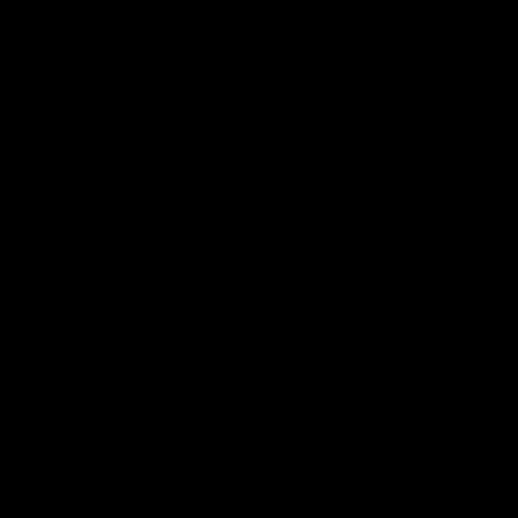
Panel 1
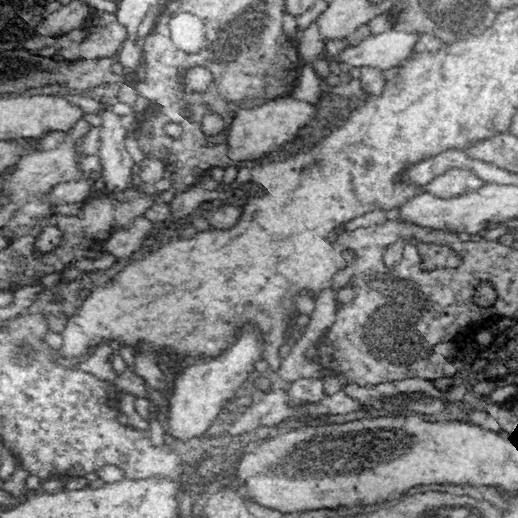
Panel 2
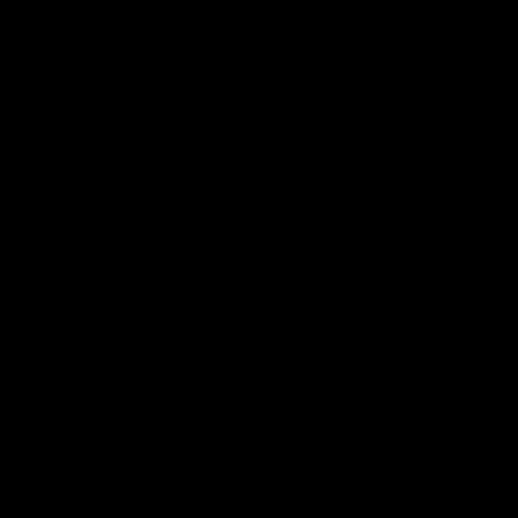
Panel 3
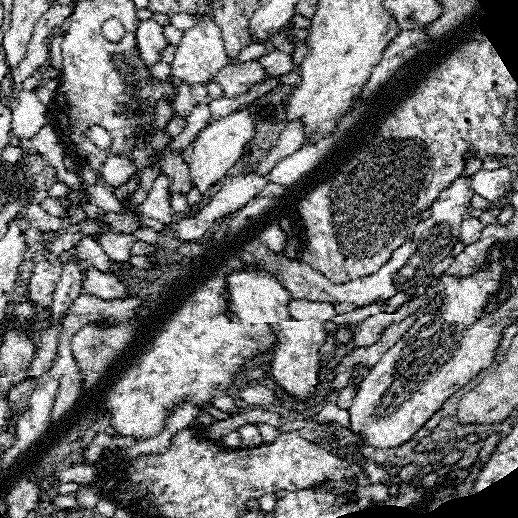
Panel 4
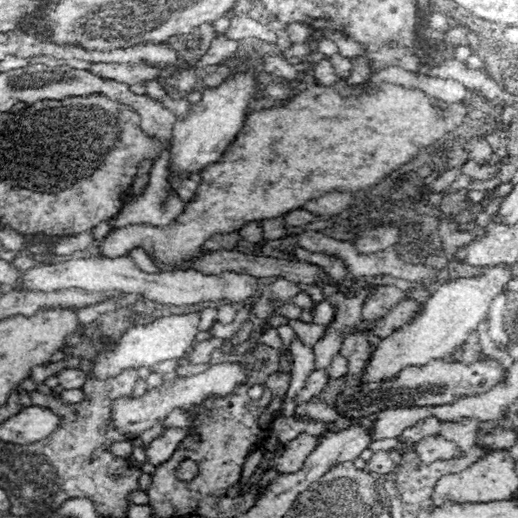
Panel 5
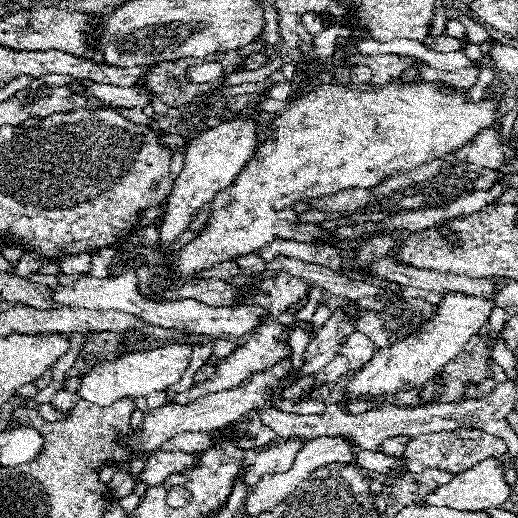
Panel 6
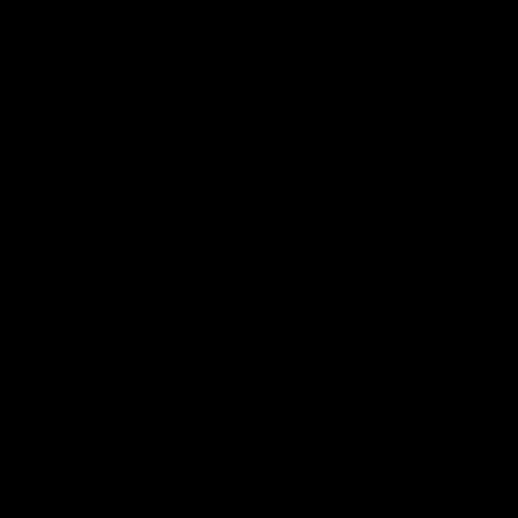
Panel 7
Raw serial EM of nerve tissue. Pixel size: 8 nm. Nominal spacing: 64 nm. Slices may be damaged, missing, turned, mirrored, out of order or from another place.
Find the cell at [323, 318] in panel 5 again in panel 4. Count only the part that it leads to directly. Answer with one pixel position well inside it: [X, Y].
[87, 248]

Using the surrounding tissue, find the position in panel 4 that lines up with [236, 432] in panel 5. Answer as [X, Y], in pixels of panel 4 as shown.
[92, 92]

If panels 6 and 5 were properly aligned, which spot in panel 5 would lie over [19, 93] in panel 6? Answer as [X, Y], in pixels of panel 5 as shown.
[4, 77]

